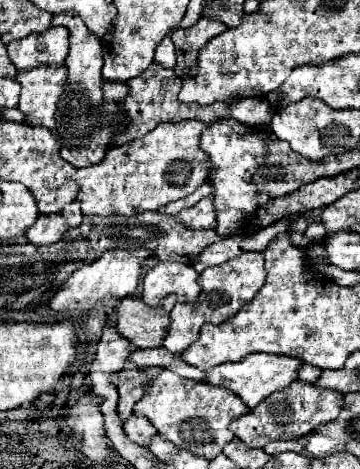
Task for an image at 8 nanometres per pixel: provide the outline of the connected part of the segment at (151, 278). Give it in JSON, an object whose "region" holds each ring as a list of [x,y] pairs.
{"region":[[[157,263],[143,277],[143,301],[151,307],[161,307],[167,295],[175,295],[179,303],[191,303],[201,293],[197,277],[199,273],[189,263]]]}

